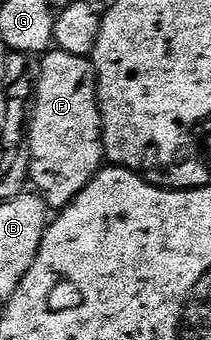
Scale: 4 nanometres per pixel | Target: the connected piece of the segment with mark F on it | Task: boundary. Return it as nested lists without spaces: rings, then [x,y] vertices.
[[[51,50],[39,60],[39,82],[35,85],[35,98],[31,109],[31,118],[27,130],[27,144],[31,147],[31,170],[29,173],[30,183],[33,185],[34,191],[43,197],[43,201],[47,203],[48,209],[62,210],[68,204],[72,204],[77,198],[77,194],[81,194],[81,190],[85,190],[85,186],[89,186],[89,182],[99,173],[100,168],[105,164],[105,153],[103,150],[103,119],[99,113],[99,80],[95,76],[94,63],[86,56],[78,56],[77,54],[65,54],[58,50]]]

